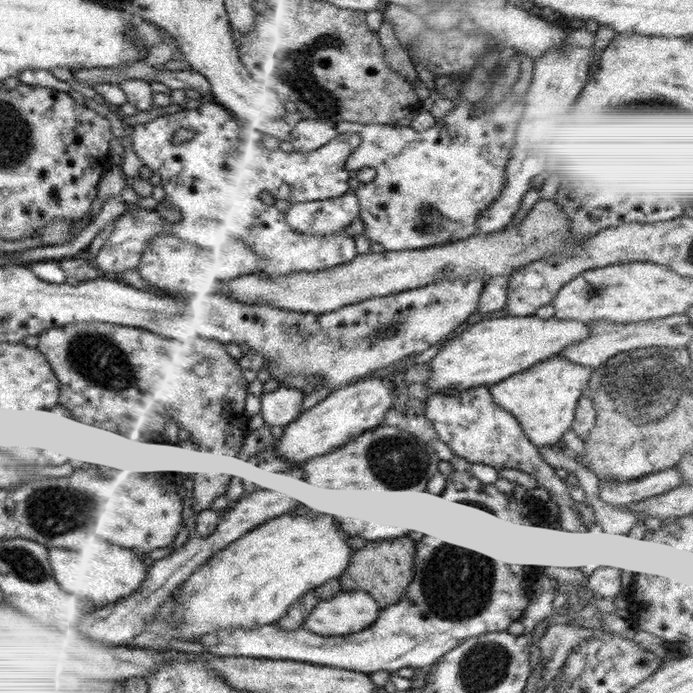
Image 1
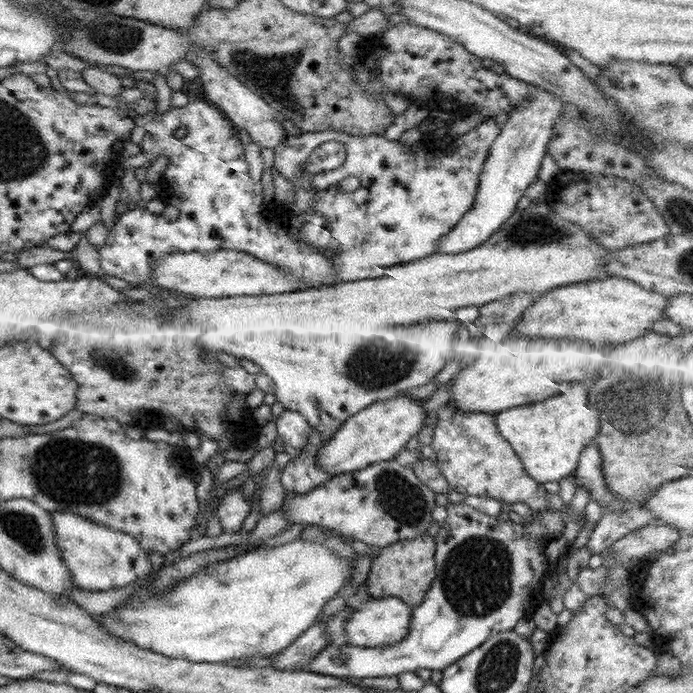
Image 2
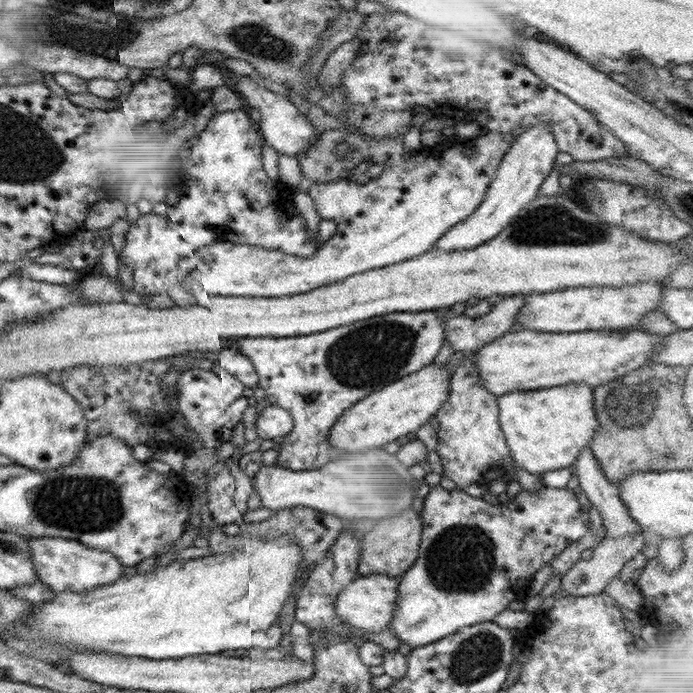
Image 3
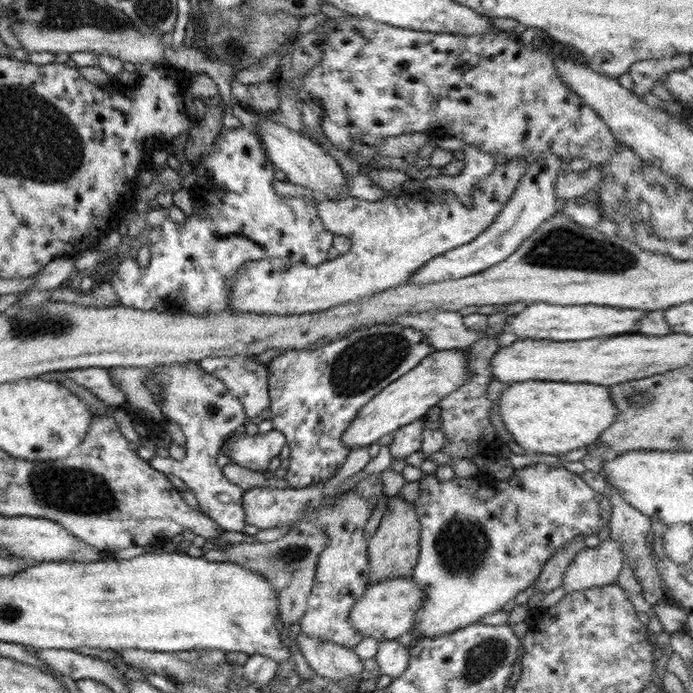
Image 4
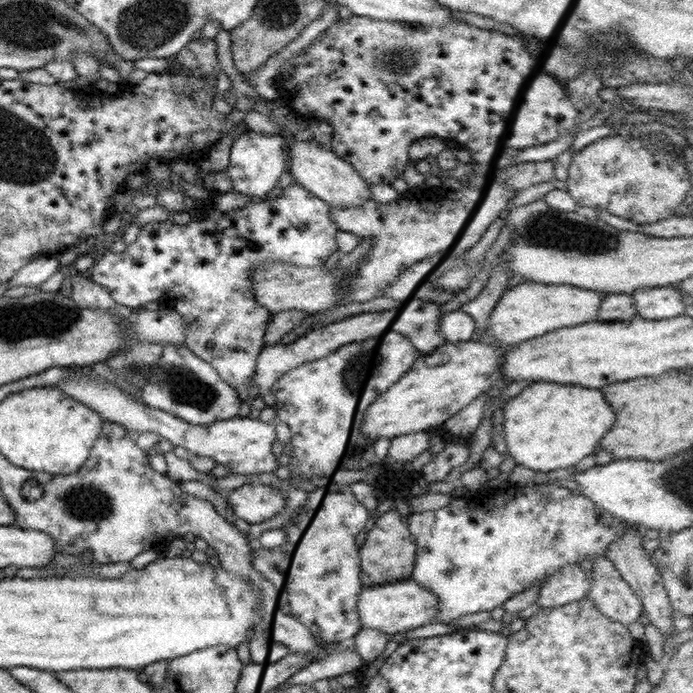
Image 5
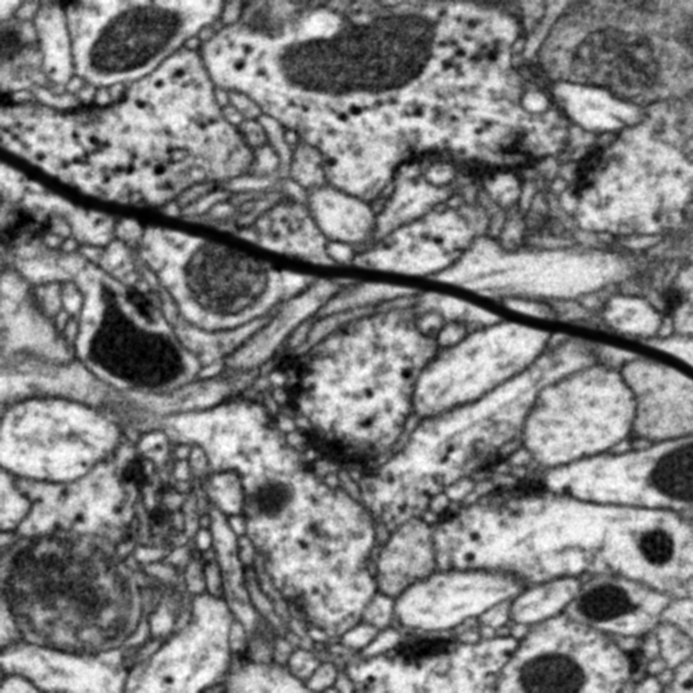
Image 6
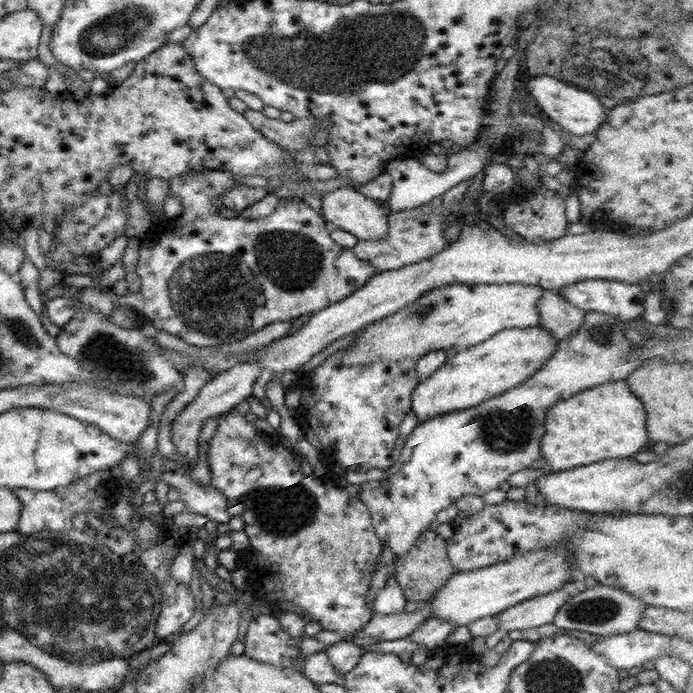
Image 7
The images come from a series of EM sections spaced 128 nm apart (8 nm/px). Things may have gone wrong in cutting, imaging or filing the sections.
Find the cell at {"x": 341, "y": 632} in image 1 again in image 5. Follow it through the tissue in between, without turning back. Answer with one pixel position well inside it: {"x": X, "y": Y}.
{"x": 398, "y": 608}

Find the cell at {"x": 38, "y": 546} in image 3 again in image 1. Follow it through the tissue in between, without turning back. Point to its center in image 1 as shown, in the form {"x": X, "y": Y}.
{"x": 102, "y": 572}

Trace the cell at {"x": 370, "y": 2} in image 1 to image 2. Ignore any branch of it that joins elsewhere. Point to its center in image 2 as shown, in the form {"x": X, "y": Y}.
{"x": 311, "y": 0}

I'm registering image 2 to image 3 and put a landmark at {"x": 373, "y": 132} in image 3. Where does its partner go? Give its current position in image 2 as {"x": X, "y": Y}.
{"x": 357, "y": 138}

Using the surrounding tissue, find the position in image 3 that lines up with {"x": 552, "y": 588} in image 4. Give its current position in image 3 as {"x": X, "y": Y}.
{"x": 544, "y": 597}

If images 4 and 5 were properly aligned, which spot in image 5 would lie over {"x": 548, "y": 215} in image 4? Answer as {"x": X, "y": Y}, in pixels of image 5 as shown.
{"x": 524, "y": 197}

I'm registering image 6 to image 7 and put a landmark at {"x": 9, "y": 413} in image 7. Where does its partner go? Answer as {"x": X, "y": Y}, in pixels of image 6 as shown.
{"x": 27, "y": 413}

